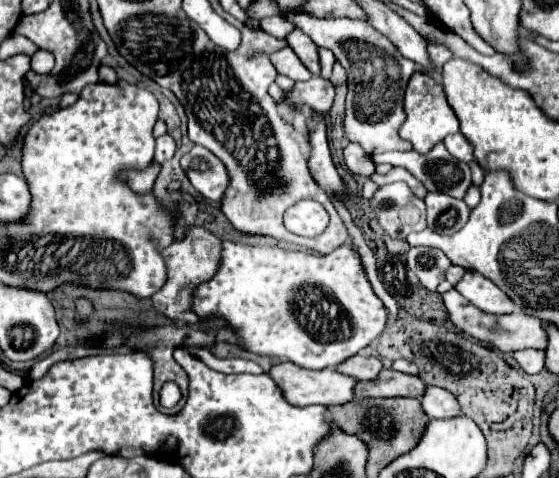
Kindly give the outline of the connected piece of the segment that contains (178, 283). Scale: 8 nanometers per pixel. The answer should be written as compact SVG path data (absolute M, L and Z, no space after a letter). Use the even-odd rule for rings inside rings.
M192 227L184 240L172 242L164 250L164 260L168 264L168 280L166 280L164 288L152 296L154 308L158 312L166 314L176 324L196 324L198 316L192 312L194 290L202 282L208 282L218 272L218 268L222 264L220 252L222 252L222 240L216 238L214 234L210 234L208 230L204 230L201 227ZM196 236L198 236L198 248L194 244L196 242Z

